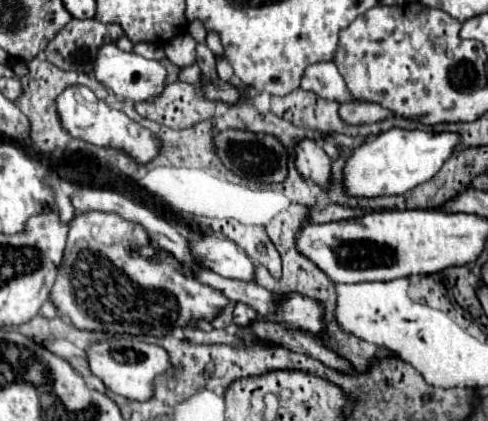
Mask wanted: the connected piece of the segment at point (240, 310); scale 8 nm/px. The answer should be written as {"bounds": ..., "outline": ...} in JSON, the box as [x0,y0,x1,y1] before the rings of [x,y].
{"bounds":[234,302,256,326],"outline":[[[242,302],[236,304],[236,310],[234,310],[234,322],[236,322],[238,326],[244,326],[244,324],[248,324],[248,322],[254,320],[254,318],[256,318],[256,310],[254,310],[252,306],[242,304]]]}

